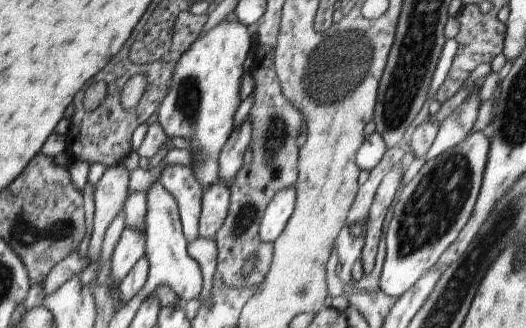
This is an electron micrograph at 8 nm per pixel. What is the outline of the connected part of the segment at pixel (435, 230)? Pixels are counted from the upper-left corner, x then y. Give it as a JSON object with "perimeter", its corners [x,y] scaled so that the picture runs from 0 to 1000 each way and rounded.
{"perimeter":[[[916,402],[895,405],[825,485],[812,485],[785,546],[766,564],[732,704],[732,796],[719,848],[721,884],[732,902],[755,915],[865,738],[905,619],[928,445]]]}

